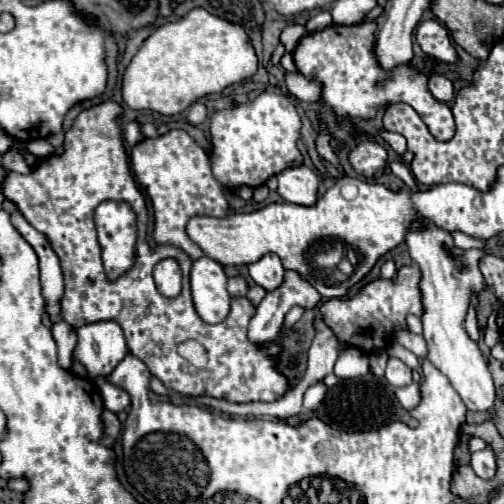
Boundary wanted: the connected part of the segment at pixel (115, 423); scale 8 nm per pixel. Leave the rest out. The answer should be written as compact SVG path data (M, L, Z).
M104 409L102 411L102 423L104 423L104 437L102 439L106 445L112 445L116 441L116 437L120 435L120 421L112 411Z

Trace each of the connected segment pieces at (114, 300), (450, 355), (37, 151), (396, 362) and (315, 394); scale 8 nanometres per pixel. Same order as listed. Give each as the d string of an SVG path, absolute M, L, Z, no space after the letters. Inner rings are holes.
M106 101L82 111L72 129L66 133L64 155L52 155L46 163L38 165L28 175L10 173L2 187L2 193L18 205L32 227L50 239L50 245L60 257L64 273L64 297L60 301L62 319L74 329L96 321L120 323L130 353L144 361L150 373L158 377L168 389L180 395L210 395L214 399L226 399L232 403L280 399L288 389L286 377L274 369L280 345L270 343L268 347L256 347L246 337L248 321L254 317L256 307L246 297L232 299L232 309L222 323L204 323L198 317L188 293L192 265L190 257L176 247L148 245L146 203L130 173L128 155L122 145L124 141L118 125L120 115L122 107L114 101ZM112 199L126 201L138 215L138 249L134 251L134 267L130 267L130 271L126 271L126 275L118 277L114 283L106 279L94 227L96 207L102 201ZM168 257L178 261L184 275L182 293L172 299L162 297L152 279L154 265ZM188 339L196 339L204 345L208 353L208 365L204 369L190 365L176 353L176 347Z
M418 219L412 227L412 231L406 235L406 245L408 245L408 253L410 253L412 261L420 267L420 273L422 273L420 295L422 295L422 323L424 323L424 339L428 343L428 359L450 379L452 387L458 391L458 395L462 397L464 405L470 411L488 411L496 403L496 387L494 387L488 363L480 353L478 343L474 339L470 339L466 329L464 329L466 313L468 313L468 307L472 303L472 293L478 295L480 291L488 289L488 285L482 277L482 271L480 271L480 259L486 255L486 251L482 251L482 249L458 249L454 245L452 235L434 227L434 225L428 225L428 229L424 233L418 233L416 225L420 221L422 219Z
M33 139L26 144L26 147L38 158L46 158L54 153L54 148L46 139Z
M390 357L386 365L386 379L394 387L406 387L412 383L412 371L400 359Z
M318 381L318 383L310 385L306 389L306 393L304 393L304 407L310 409L310 411L312 409L318 409L320 403L322 403L322 399L326 397L326 391L328 391L328 387L326 387L324 381Z

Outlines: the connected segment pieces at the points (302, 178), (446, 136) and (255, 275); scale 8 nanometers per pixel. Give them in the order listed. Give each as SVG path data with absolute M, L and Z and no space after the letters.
M286 169L278 175L278 195L286 203L314 205L318 199L320 177L312 169Z
M420 113L420 117L438 141L450 141L454 137L456 125L452 113Z
M268 253L260 261L248 265L248 271L250 271L250 277L254 279L254 283L264 287L268 293L276 291L284 279L284 267L282 267L280 259L272 253Z

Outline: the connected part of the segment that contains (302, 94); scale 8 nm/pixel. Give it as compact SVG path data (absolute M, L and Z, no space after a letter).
M286 71L284 77L286 77L288 91L296 99L308 101L308 103L318 103L320 101L320 85L316 81L308 81L300 73L288 73L288 71Z

